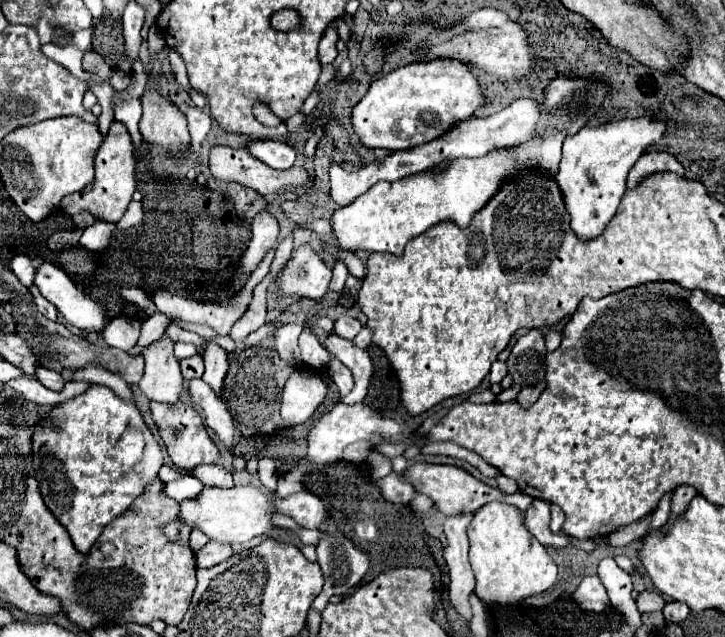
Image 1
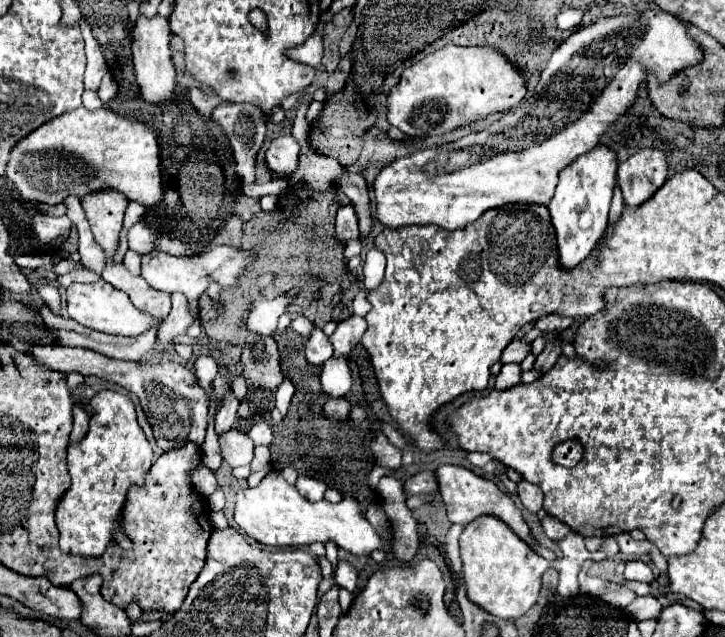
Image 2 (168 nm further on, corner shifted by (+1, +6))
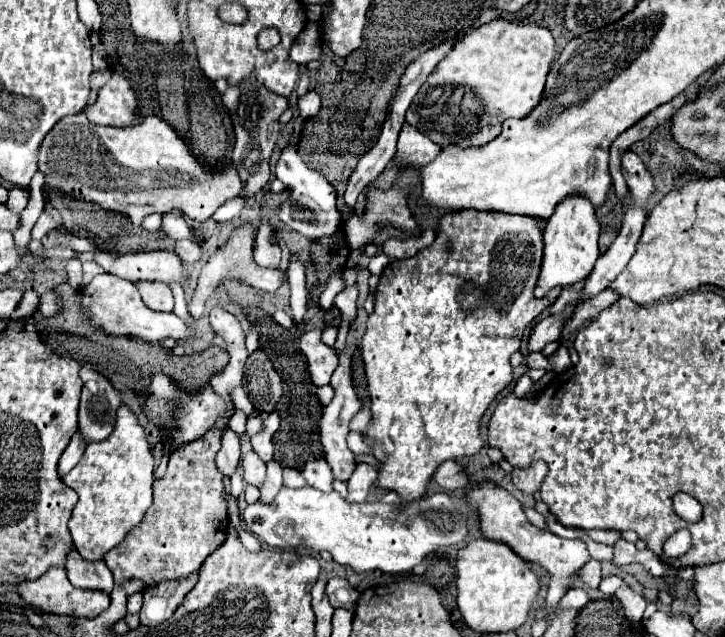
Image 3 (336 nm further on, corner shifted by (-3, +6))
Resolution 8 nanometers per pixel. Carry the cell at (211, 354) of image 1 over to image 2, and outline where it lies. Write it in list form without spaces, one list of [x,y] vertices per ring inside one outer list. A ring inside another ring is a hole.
[[[230,393],[230,397],[226,397],[222,401],[222,407],[218,409],[218,417],[214,421],[214,429],[216,429],[218,435],[236,427],[236,419],[238,419],[236,411],[238,411],[238,401],[236,401],[234,393]]]

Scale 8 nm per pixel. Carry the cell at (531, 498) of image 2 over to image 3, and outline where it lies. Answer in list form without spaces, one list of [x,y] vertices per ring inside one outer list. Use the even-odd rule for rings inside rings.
[[[536,461],[528,469],[514,469],[512,481],[522,493],[534,495],[542,487],[542,481],[546,475],[548,475],[548,465],[544,461]]]

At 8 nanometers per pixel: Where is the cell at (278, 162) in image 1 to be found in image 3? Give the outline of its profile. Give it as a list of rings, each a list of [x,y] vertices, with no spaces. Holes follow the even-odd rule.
[[[288,143],[280,151],[280,159],[276,163],[276,179],[282,181],[290,191],[290,202],[281,205],[280,221],[286,223],[290,229],[302,233],[308,239],[322,239],[340,225],[340,213],[336,209],[336,191],[334,187],[316,171],[308,169],[298,153],[298,145]]]

